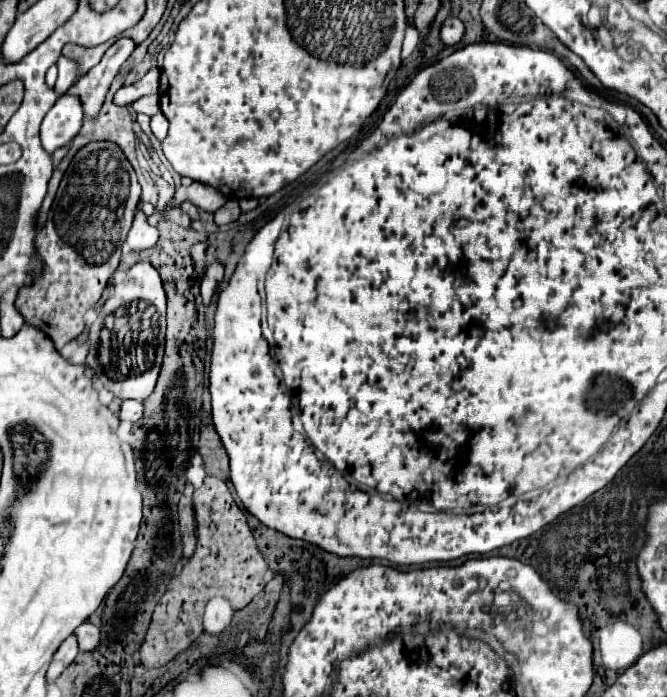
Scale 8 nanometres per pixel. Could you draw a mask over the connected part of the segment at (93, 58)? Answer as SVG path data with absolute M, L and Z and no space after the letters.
M109 39L107 43L97 45L97 47L89 47L89 49L77 47L77 45L65 45L65 47L63 47L63 57L75 61L77 67L79 67L79 75L77 75L75 81L79 81L83 75L87 75L87 71L89 71L93 65L99 63L101 57L103 57L103 53L105 53L113 43L115 43L115 41Z

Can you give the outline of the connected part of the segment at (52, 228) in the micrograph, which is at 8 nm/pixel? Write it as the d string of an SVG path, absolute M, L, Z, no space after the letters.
M97 141L85 145L71 161L57 197L51 205L51 213L47 217L45 227L35 237L35 251L39 259L43 261L41 273L29 273L33 277L31 287L23 287L19 291L19 297L15 299L15 307L19 309L21 317L27 325L33 325L41 329L57 349L61 349L65 343L73 341L83 329L83 315L89 311L101 297L109 277L119 265L121 257L121 245L131 229L135 207L139 205L141 187L137 181L137 175L129 161L125 159L123 151L111 143L111 141Z

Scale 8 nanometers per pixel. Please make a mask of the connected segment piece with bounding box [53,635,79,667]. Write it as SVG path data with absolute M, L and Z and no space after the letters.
M71 635L71 637L67 637L67 639L61 643L61 647L59 647L57 653L53 655L53 659L55 659L55 661L63 661L63 665L67 667L67 665L77 657L77 653L79 653L77 641L75 641L75 637Z

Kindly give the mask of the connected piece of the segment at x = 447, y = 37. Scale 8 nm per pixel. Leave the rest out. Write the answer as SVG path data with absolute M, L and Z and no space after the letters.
M447 17L445 21L443 21L443 27L441 27L441 41L445 43L445 45L455 45L455 43L459 43L461 41L461 37L463 37L463 33L465 33L465 27L463 27L463 23L457 19L457 17Z

